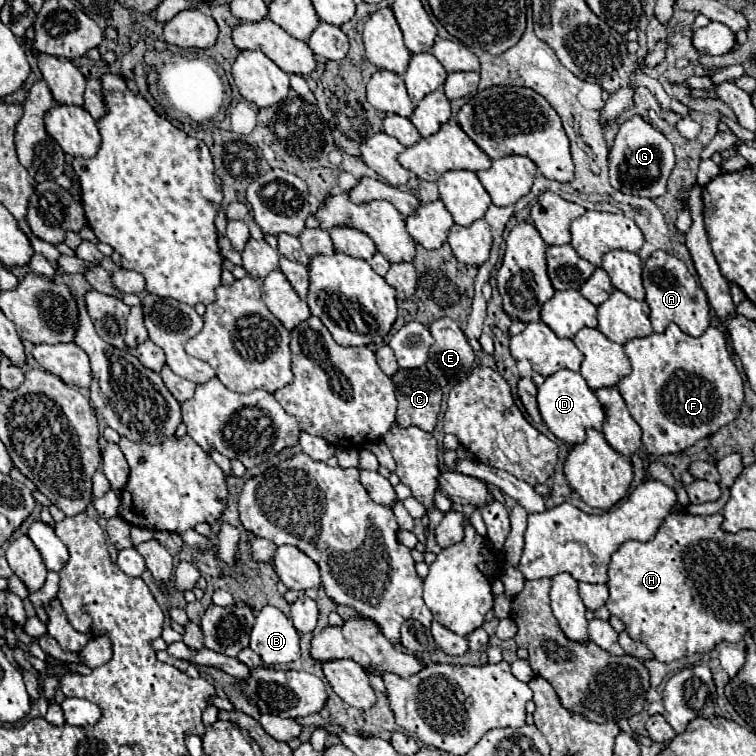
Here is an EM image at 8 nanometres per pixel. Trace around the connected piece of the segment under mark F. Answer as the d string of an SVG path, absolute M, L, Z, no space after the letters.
M669 324L669 328L661 334L629 340L625 344L625 354L631 360L631 374L617 384L617 390L627 402L631 416L643 430L643 444L647 452L657 456L683 452L685 448L719 432L737 418L743 406L743 380L731 360L725 336L717 328L709 326L699 338L693 338L677 324Z

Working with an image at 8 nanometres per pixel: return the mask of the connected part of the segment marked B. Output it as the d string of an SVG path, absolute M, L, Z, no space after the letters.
M265 606L257 612L251 630L251 650L257 652L267 666L289 666L301 658L299 632L279 608Z

